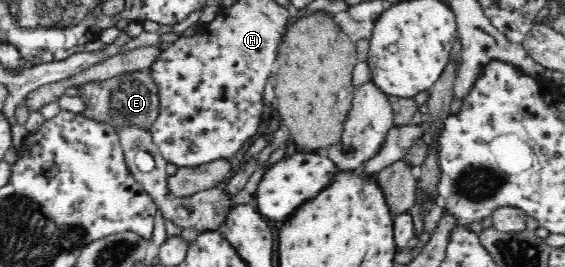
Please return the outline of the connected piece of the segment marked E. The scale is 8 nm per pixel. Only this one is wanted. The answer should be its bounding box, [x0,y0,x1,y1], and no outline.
[77,71,161,132]

